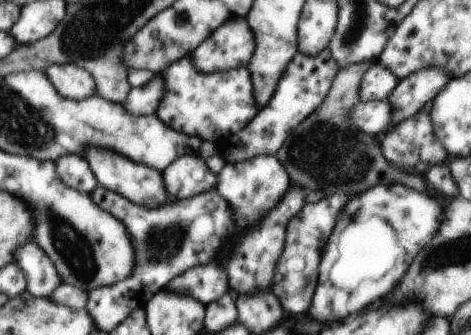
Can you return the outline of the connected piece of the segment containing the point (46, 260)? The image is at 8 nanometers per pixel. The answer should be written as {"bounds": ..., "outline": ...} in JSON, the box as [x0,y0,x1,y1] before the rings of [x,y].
{"bounds":[16,241,61,298],"outline":[[[35,241],[17,249],[16,262],[24,271],[25,291],[39,298],[50,298],[61,278],[49,254]]]}

